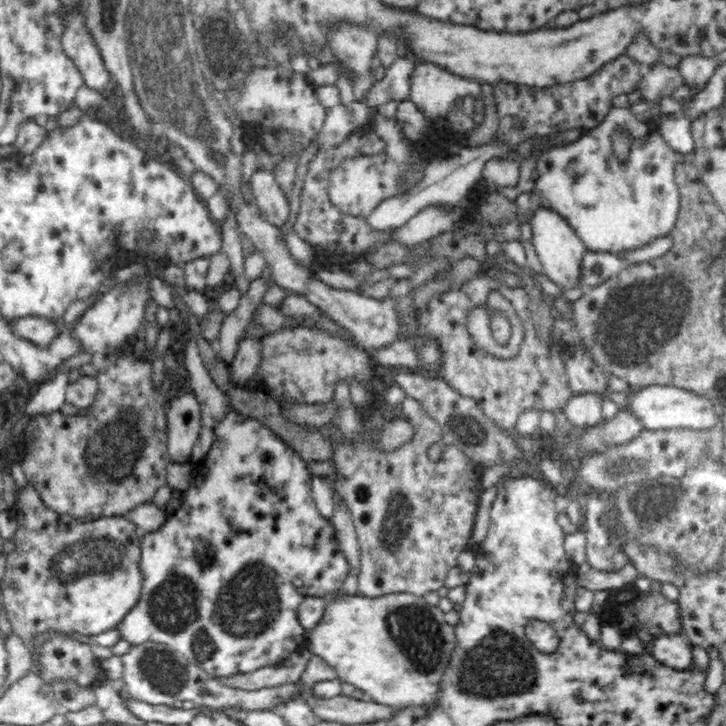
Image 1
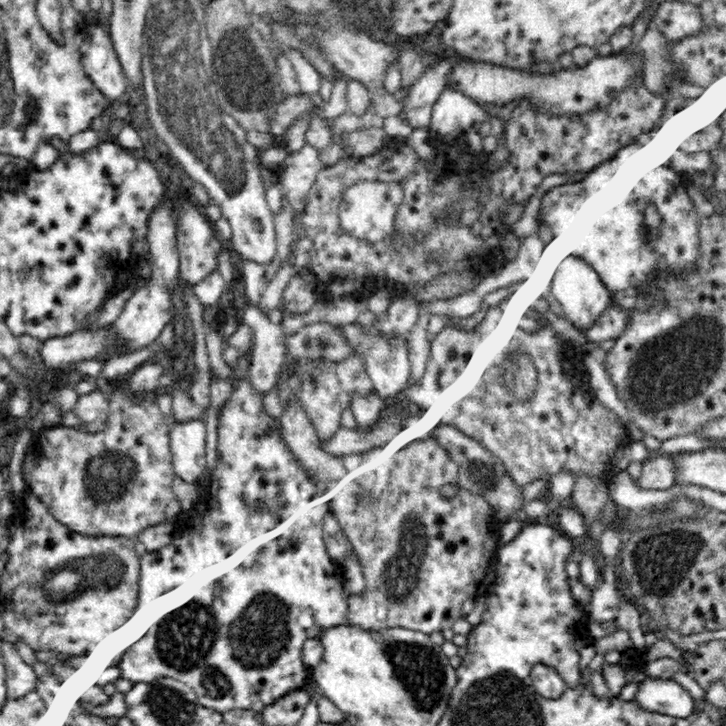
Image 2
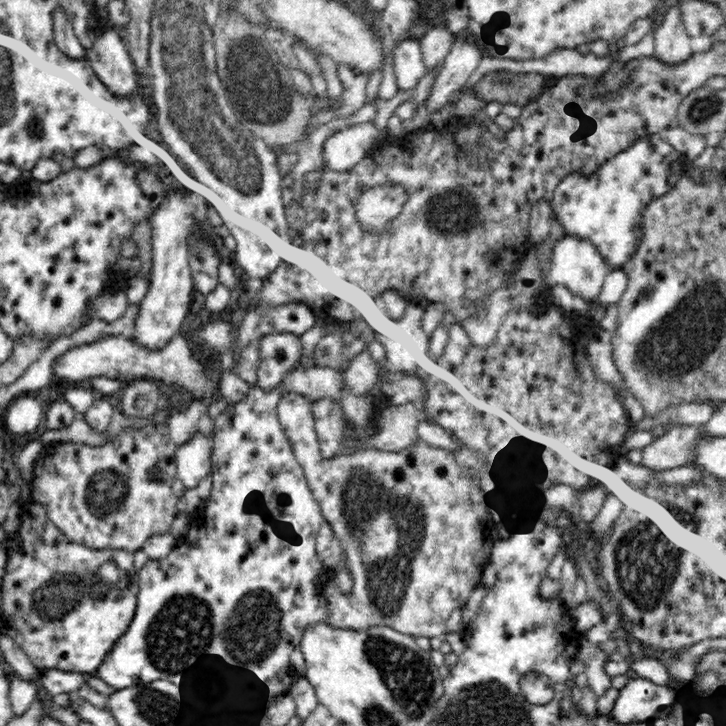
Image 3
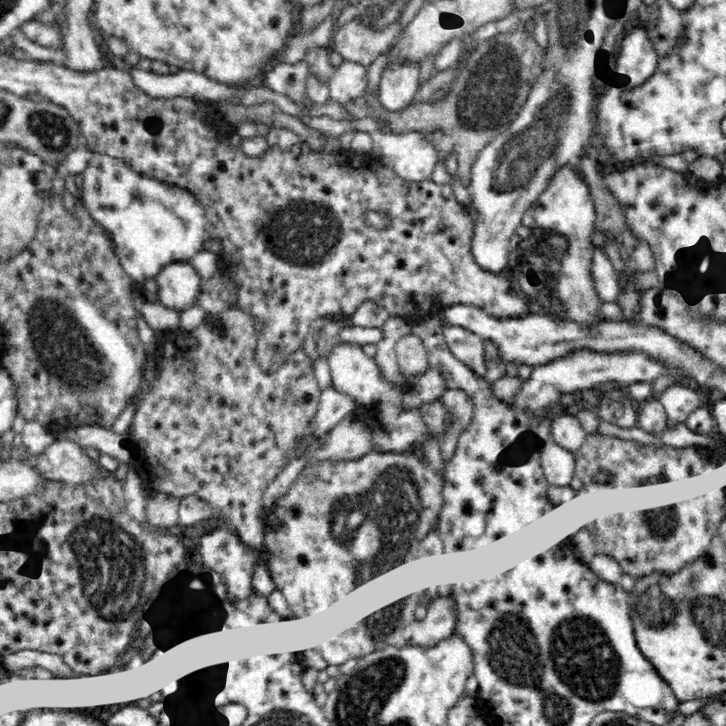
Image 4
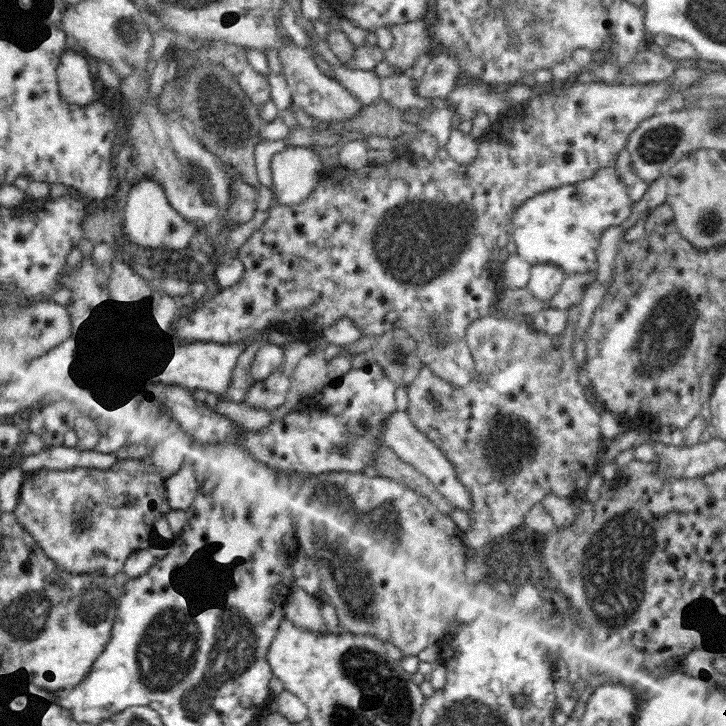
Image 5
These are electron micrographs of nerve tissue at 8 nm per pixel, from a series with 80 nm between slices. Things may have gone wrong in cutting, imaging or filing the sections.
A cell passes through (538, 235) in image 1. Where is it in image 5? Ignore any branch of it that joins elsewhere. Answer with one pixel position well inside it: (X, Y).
(546, 281)

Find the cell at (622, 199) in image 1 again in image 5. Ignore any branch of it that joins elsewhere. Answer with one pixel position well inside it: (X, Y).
(565, 227)

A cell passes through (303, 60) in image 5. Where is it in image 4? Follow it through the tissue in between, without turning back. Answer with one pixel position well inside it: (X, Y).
(399, 83)

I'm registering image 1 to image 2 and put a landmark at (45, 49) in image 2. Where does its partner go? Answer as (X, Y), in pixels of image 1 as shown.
(27, 34)

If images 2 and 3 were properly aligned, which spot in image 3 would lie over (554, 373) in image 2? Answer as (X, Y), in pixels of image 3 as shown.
(551, 359)

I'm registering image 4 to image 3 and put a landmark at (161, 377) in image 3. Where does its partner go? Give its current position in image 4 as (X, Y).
(593, 379)

